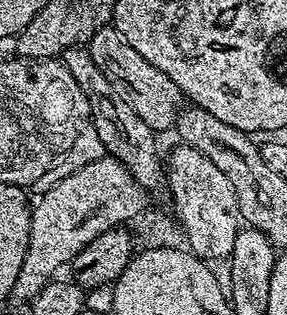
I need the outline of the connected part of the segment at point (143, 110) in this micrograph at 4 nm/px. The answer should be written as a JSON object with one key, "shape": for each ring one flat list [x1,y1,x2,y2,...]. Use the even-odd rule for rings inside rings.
{"shape":[[113,24,96,31,88,48,92,59,96,59,96,67,108,75,108,83,112,83,112,87,124,95,126,102,134,108,136,115,140,115,140,119,144,119,144,123,148,123,150,129,161,131,175,128,184,101,182,92,176,83,172,83,172,79,168,79,168,75,164,75,164,71,152,67,152,63,148,63,148,59,144,59,144,55,140,55,140,51,136,51,136,47,132,47,132,43,128,43,128,39,124,39,124,35,120,35]]}

